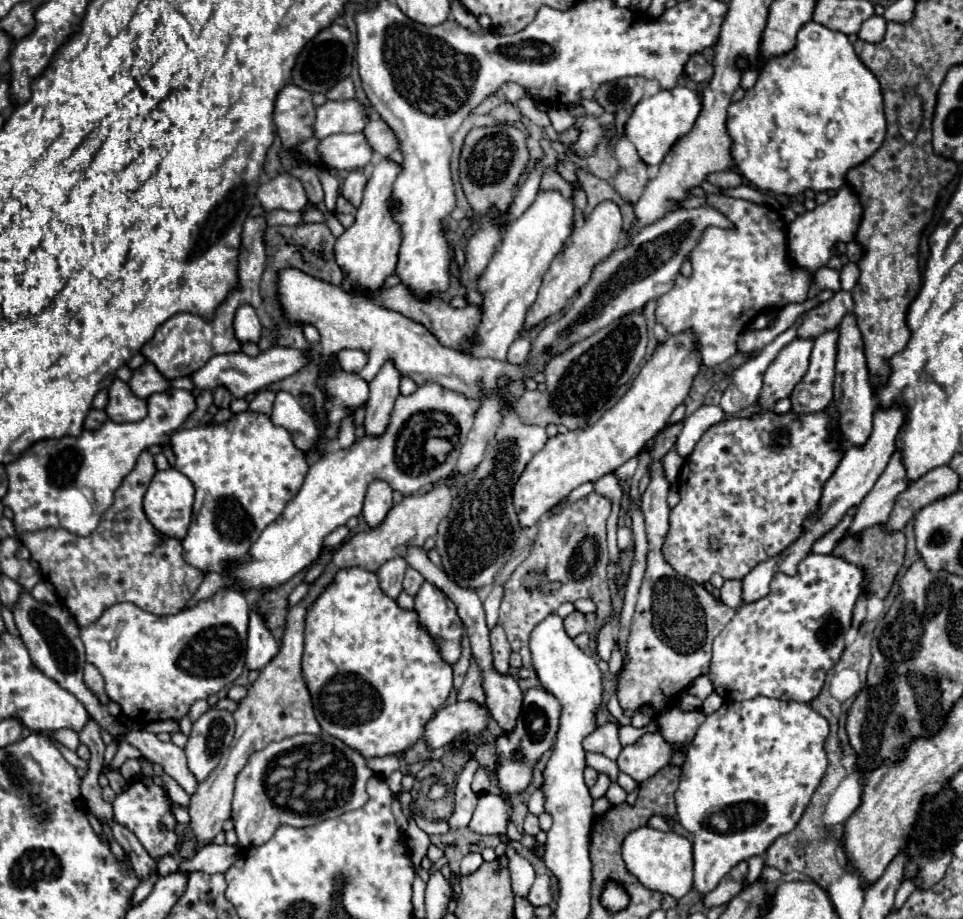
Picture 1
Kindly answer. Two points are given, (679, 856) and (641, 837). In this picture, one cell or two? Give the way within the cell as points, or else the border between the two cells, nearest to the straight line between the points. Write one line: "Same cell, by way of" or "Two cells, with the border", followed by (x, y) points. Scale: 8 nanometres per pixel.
Same cell, by way of (639, 850)

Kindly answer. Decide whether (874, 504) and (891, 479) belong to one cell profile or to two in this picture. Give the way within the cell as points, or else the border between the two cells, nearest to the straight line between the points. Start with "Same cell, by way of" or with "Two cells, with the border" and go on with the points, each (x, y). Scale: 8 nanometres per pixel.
Same cell, by way of (877, 496)

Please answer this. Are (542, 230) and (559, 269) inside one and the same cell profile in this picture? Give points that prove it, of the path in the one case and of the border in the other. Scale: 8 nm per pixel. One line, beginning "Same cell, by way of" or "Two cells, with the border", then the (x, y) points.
Two cells, with the border (523, 331), (526, 312), (536, 301), (544, 274), (550, 268), (552, 260), (555, 260), (558, 252), (567, 243), (568, 238), (570, 238), (577, 225)

